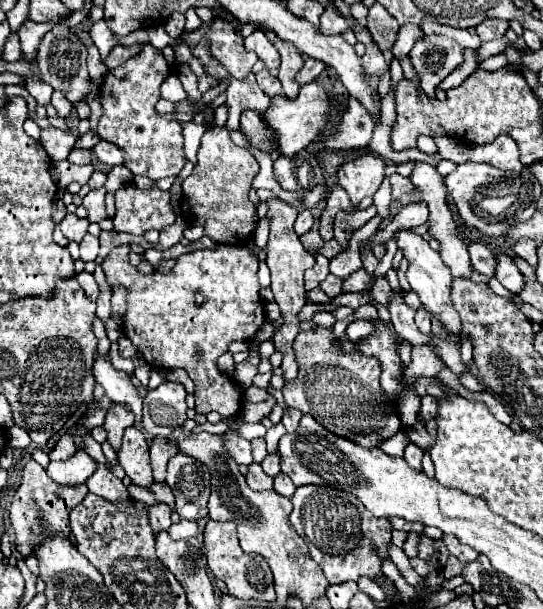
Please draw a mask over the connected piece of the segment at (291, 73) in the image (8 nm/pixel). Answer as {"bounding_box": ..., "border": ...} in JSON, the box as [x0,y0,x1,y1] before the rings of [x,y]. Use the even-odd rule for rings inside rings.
{"bounding_box":[261,28,303,98],"border":[[[266,28],[261,29],[269,38],[269,42],[279,50],[281,54],[281,66],[279,66],[279,82],[283,86],[283,92],[287,98],[295,98],[299,94],[299,84],[295,82],[295,76],[297,72],[303,68],[303,58],[301,54],[297,52],[297,48],[293,48],[293,44],[281,40],[279,36],[275,36],[274,32]]]}

